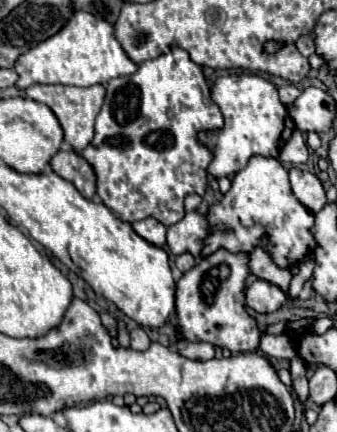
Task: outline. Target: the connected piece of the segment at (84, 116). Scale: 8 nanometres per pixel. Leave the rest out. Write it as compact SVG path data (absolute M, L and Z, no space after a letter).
M55 84L55 86L29 86L25 90L25 96L29 96L31 100L37 100L37 102L43 102L47 104L53 114L57 116L61 128L63 128L63 134L65 134L65 142L81 152L91 140L93 140L93 128L95 128L95 118L97 118L97 112L101 110L101 104L103 104L103 98L105 98L105 88L103 86L89 86L89 88L77 88L77 86L61 86L61 84Z

